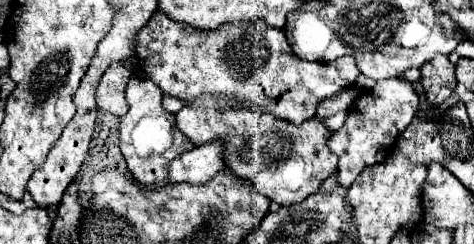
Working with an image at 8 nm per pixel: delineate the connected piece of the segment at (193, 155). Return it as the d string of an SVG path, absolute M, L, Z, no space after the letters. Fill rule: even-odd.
M210 142L206 146L200 146L196 150L190 150L174 158L168 166L168 180L188 182L188 184L206 184L222 168L224 168L222 144Z

